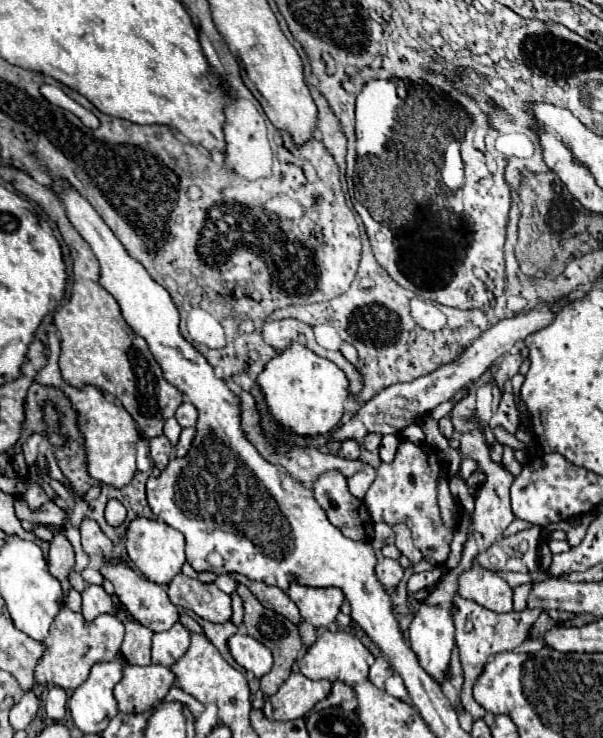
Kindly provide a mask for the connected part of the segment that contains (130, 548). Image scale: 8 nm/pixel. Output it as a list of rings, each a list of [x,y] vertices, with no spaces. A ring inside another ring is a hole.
[[[143,516],[131,520],[121,542],[135,568],[139,568],[145,578],[155,584],[169,584],[169,580],[179,574],[181,566],[185,564],[185,538],[181,536],[181,532],[161,520],[149,520]]]

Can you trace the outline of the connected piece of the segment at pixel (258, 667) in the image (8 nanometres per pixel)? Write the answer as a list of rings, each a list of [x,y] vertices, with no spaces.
[[[235,634],[229,638],[229,650],[233,660],[243,666],[247,672],[253,672],[257,678],[261,678],[269,668],[273,666],[273,658],[269,648],[265,648],[261,642],[247,634]]]

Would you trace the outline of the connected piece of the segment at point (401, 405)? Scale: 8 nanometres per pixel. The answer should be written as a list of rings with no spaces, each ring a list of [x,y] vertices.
[[[537,306],[533,310],[529,310],[527,314],[519,314],[515,318],[509,320],[501,320],[499,324],[491,326],[481,338],[477,338],[467,352],[463,352],[457,360],[437,368],[435,372],[421,376],[413,382],[403,382],[403,384],[393,384],[389,388],[385,388],[383,392],[379,392],[377,396],[373,396],[347,424],[343,424],[339,430],[333,432],[333,438],[337,440],[347,440],[353,438],[359,444],[363,442],[363,438],[371,432],[377,434],[401,434],[403,428],[407,428],[409,424],[417,424],[425,414],[429,414],[433,408],[437,408],[439,404],[451,400],[457,392],[461,392],[467,384],[471,384],[473,380],[477,380],[487,368],[491,368],[501,356],[505,356],[511,346],[521,340],[527,338],[529,334],[537,332],[537,328],[543,328],[545,324],[549,324],[549,320],[553,320],[553,312],[551,306]]]

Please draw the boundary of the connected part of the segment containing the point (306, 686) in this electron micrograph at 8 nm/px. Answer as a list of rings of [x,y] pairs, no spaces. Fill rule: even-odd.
[[[293,672],[277,694],[269,696],[263,706],[263,714],[269,720],[285,722],[305,716],[319,700],[323,700],[331,690],[331,682],[313,682],[301,672]]]

